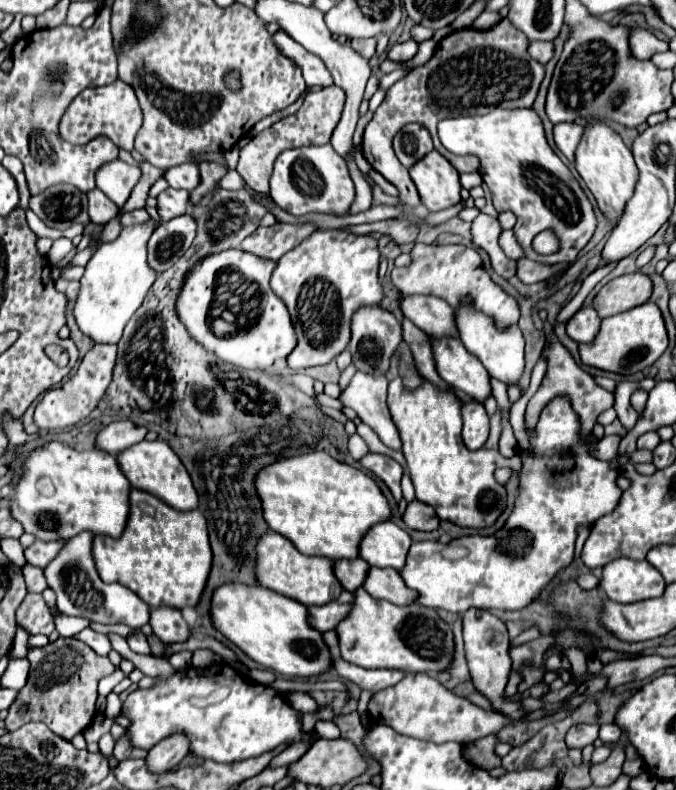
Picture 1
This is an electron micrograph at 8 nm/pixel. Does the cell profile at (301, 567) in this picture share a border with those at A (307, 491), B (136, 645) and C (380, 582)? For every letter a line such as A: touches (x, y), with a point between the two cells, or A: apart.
A: touches (298, 549)
B: apart
C: apart

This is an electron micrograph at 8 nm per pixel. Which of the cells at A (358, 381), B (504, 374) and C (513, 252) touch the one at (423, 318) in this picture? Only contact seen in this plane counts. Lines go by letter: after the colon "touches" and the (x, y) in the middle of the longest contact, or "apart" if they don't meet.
A: apart
B: touches (456, 323)
C: apart

